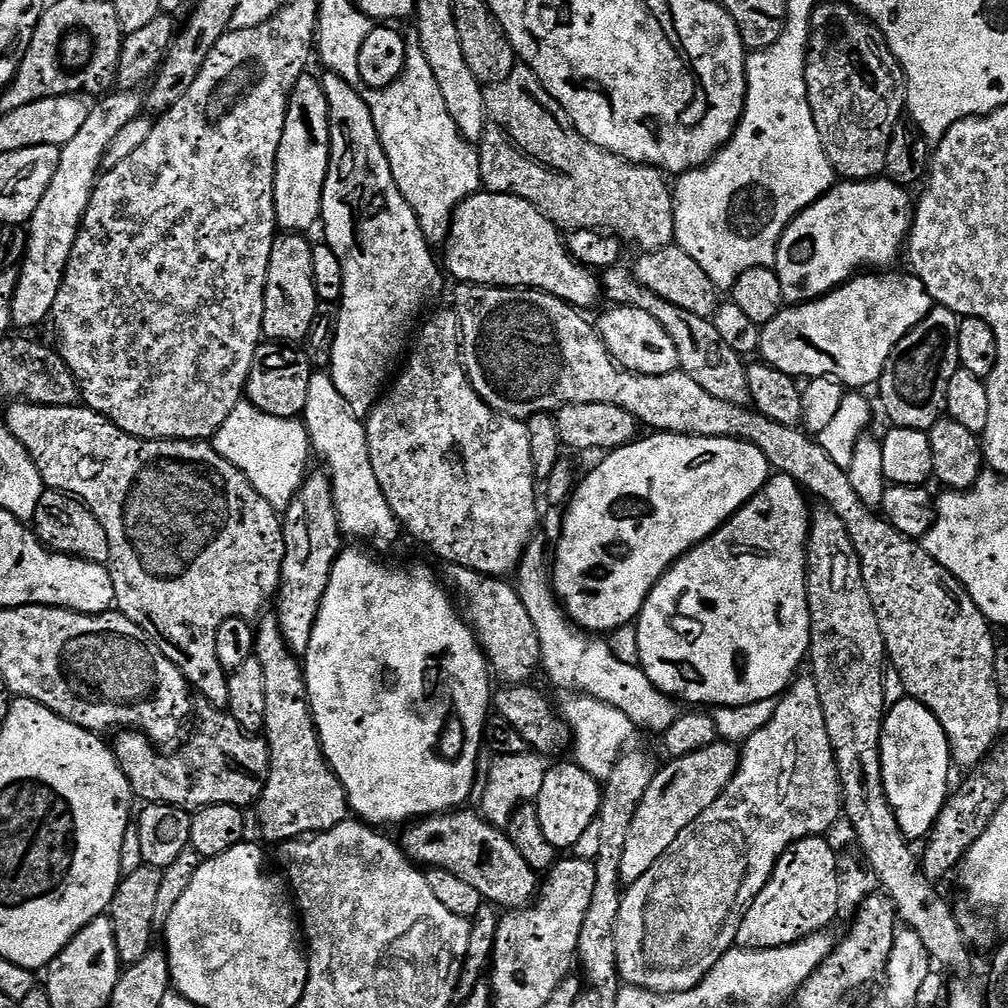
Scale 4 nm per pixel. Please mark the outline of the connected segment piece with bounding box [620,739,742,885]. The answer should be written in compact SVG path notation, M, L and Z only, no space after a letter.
M719 739L715 744L706 746L706 750L698 750L694 754L669 759L667 761L669 764L665 768L663 765L657 771L654 782L650 782L650 790L646 790L646 798L642 798L634 814L634 822L626 838L626 850L622 850L620 879L625 885L630 885L638 878L642 878L642 874L646 874L646 870L650 870L650 866L654 866L654 862L658 862L658 858L666 854L670 846L674 846L678 834L682 834L682 830L686 830L686 826L690 826L694 818L698 818L707 808L714 806L716 799L724 793L726 786L734 778L740 766L741 755L741 749L735 743Z

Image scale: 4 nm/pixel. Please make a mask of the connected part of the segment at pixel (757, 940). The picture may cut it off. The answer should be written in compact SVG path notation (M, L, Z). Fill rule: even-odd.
M807 836L805 840L797 840L796 843L790 845L790 847L780 855L780 861L774 866L772 876L766 882L766 886L753 898L752 903L748 905L748 908L744 912L740 929L736 935L736 944L742 948L781 948L787 944L793 944L794 942L803 940L805 936L811 936L813 932L825 931L825 929L829 927L827 924L841 911L838 900L839 874L837 872L837 859L838 852L831 848L824 836Z

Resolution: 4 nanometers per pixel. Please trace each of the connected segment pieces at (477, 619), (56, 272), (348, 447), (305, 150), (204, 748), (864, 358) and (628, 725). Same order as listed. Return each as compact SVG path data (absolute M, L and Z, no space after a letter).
M453 564L447 570L449 578L452 579L451 587L454 592L454 587L456 587L461 602L468 607L469 617L467 616L467 619L475 631L476 639L480 641L480 647L484 649L491 671L495 675L497 672L504 684L522 684L531 681L532 675L541 667L538 633L534 628L534 621L523 605L522 598L516 593L515 587L507 579L487 576L461 564Z
M116 90L97 100L100 101L89 107L82 130L60 148L58 170L54 178L50 178L50 186L46 186L38 210L34 210L31 220L27 221L28 249L23 264L19 265L18 290L14 290L12 303L12 322L17 329L32 328L51 317L68 259L80 233L80 224L84 221L84 212L105 167L110 142L114 142L122 126L142 112L142 96L136 90Z
M324 370L313 371L310 378L310 394L306 394L306 406L302 413L305 428L308 429L308 439L311 447L316 448L324 455L324 460L328 463L326 467L327 475L332 482L332 493L334 494L334 504L336 513L340 519L340 531L345 537L365 536L366 539L376 539L380 544L392 544L402 536L401 521L396 519L391 506L386 502L382 494L382 486L378 482L378 477L374 474L374 466L370 462L370 450L368 449L368 430L365 421L359 416L355 416L342 394L338 394L338 386L334 386L331 375Z
M305 74L298 78L286 110L286 126L278 146L274 198L276 222L290 234L304 234L321 223L322 190L326 186L328 163L332 153L330 110L323 79Z
M204 702L199 705L196 720L196 733L188 740L188 745L173 756L163 756L161 749L139 730L120 730L115 733L114 751L120 762L120 769L132 784L132 791L141 801L154 804L177 804L179 808L195 810L205 804L238 804L259 801L268 781L268 771L272 769L268 741L259 735L244 731L242 726L227 711L218 710L213 704Z
M896 270L857 274L826 296L781 308L769 324L763 325L761 359L797 378L834 376L852 390L875 385L894 346L934 307L932 296L917 276L908 270L892 271Z
M585 694L565 696L568 697L558 704L558 711L572 730L570 752L576 755L573 756L574 762L578 766L582 766L582 770L586 770L586 774L590 774L596 780L601 782L608 780L610 770L614 770L614 766L629 747L628 739L638 731L637 725L622 710L618 710L596 697Z

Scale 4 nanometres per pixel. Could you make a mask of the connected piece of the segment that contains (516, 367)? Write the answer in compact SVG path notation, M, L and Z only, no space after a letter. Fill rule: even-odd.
M457 283L456 288L456 304L454 310L460 319L460 334L462 337L462 359L464 369L468 371L468 380L474 386L474 390L480 395L490 407L495 408L498 412L503 412L505 416L514 416L517 418L527 418L538 414L539 412L552 412L559 409L562 404L581 404L582 402L598 402L599 404L613 404L619 408L625 408L630 415L636 417L641 425L649 424L649 429L656 432L679 432L681 436L729 436L735 440L749 440L754 446L758 446L766 454L769 465L777 473L792 476L795 480L799 480L801 485L813 497L819 498L823 503L829 505L834 513L848 525L850 538L857 550L857 556L861 562L862 578L865 580L866 590L869 591L870 598L874 602L874 610L878 614L878 626L882 626L882 638L884 644L888 647L887 659L890 661L891 667L902 678L904 683L904 691L909 697L920 700L926 707L937 716L939 722L945 728L945 732L949 738L949 746L952 750L953 761L957 765L968 768L964 770L972 770L984 763L988 759L993 748L997 747L998 741L1001 739L1000 727L1004 724L1004 704L1005 701L998 690L998 682L994 678L994 654L998 643L997 637L992 637L994 632L993 625L989 624L988 619L982 614L982 610L978 608L974 602L974 598L970 598L968 591L962 586L962 582L958 582L958 578L954 578L954 574L950 574L950 570L946 570L932 557L929 552L924 549L923 543L917 542L913 537L903 536L899 530L884 519L883 515L877 514L873 509L865 506L858 498L857 491L854 486L850 486L850 478L848 477L848 469L838 466L838 462L834 462L834 458L830 458L830 454L826 454L826 450L822 450L819 439L813 438L807 431L801 430L799 427L791 428L782 422L776 422L756 411L755 407L745 406L743 404L735 404L728 402L722 398L716 398L714 394L704 390L702 386L694 380L694 378L686 375L683 370L677 370L666 374L658 374L657 376L647 376L644 373L629 372L627 369L617 363L617 359L608 352L607 346L604 344L602 336L594 327L593 321L588 321L583 311L565 302L559 300L554 294L543 292L540 288L495 288L493 284L465 284Z

